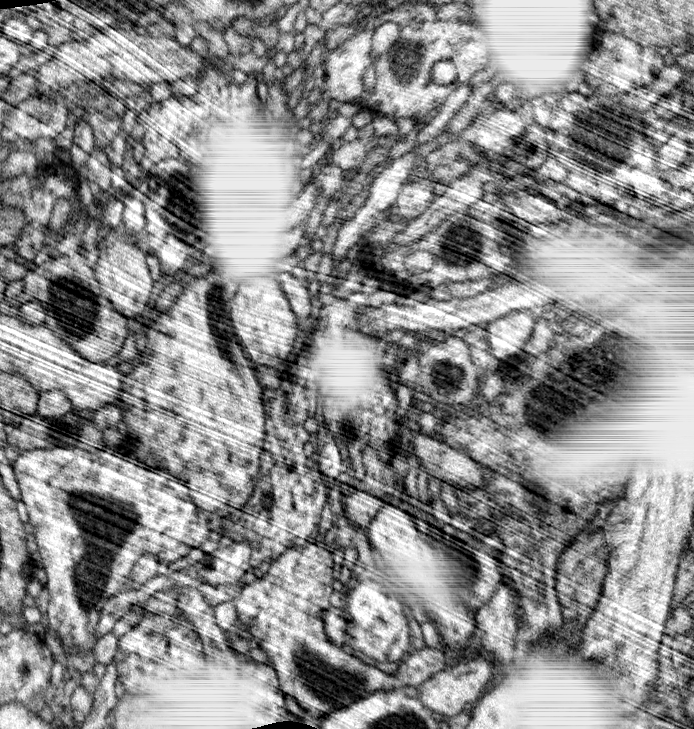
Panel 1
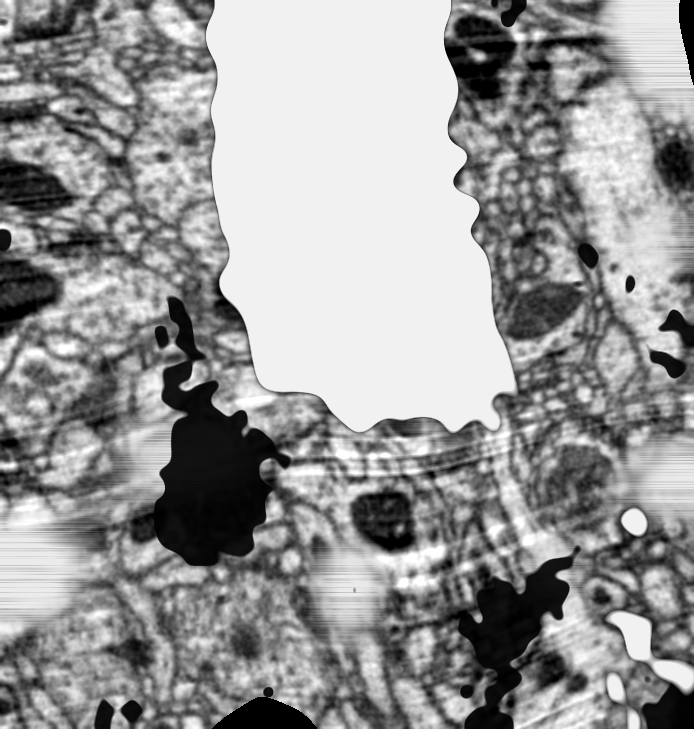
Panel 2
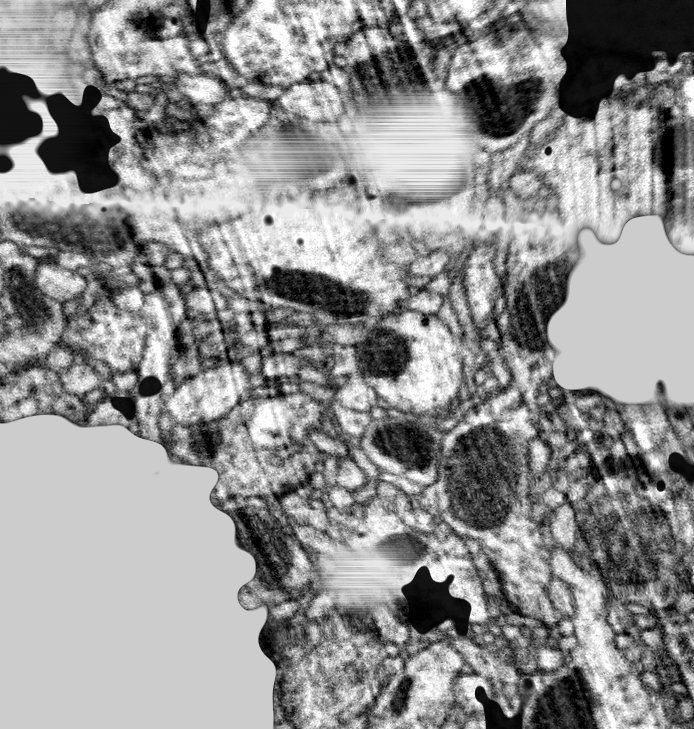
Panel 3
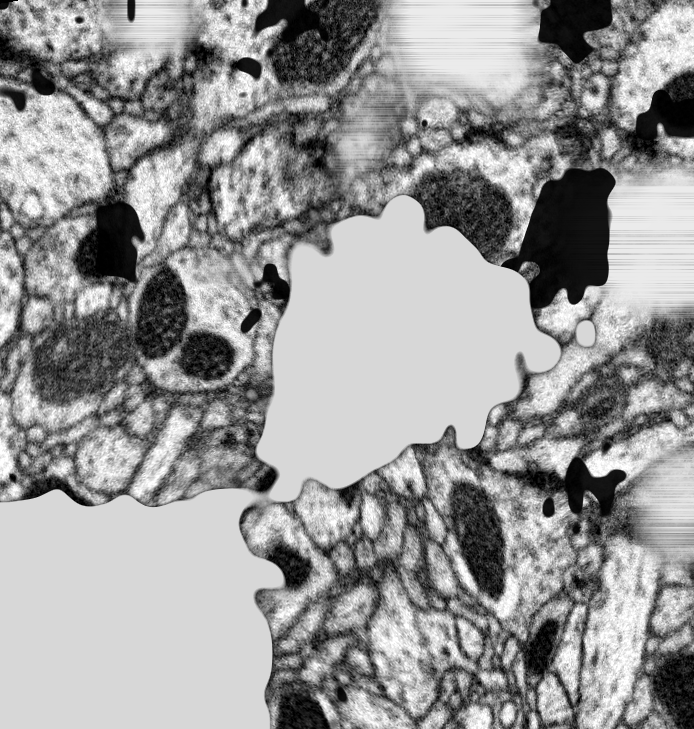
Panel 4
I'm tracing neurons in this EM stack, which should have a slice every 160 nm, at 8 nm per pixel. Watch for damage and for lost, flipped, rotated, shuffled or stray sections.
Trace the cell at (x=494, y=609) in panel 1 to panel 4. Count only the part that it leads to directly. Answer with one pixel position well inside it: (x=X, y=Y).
(x=568, y=656)

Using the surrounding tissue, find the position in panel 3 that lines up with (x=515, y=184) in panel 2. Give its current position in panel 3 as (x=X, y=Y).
(x=512, y=183)

